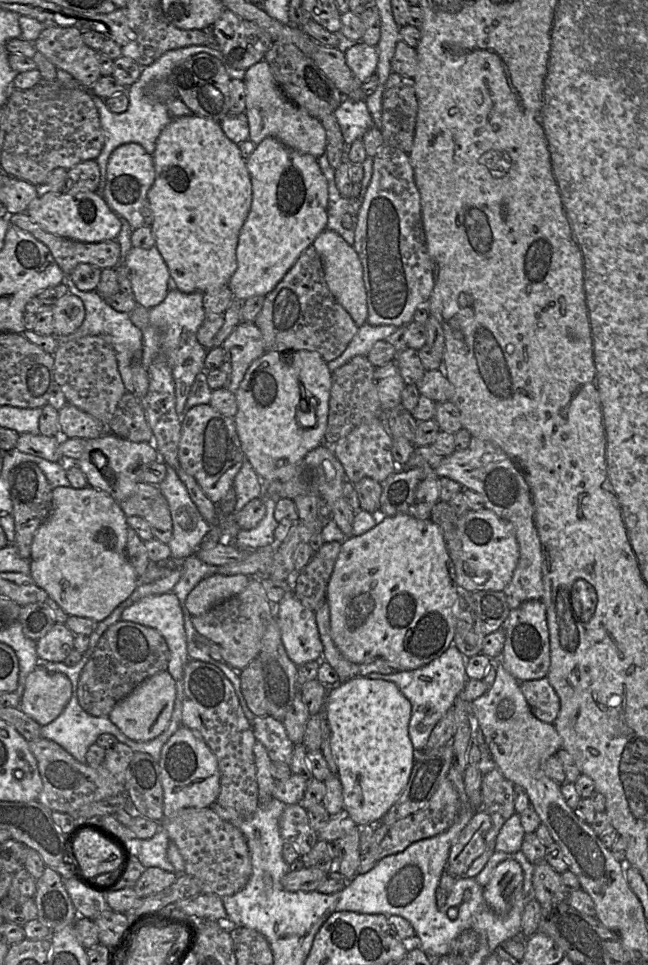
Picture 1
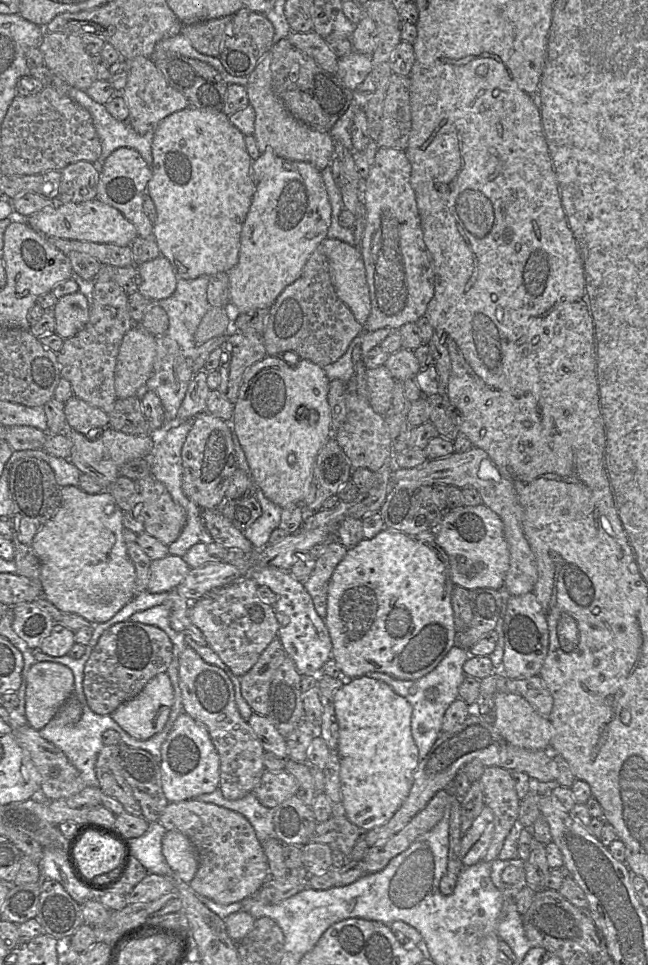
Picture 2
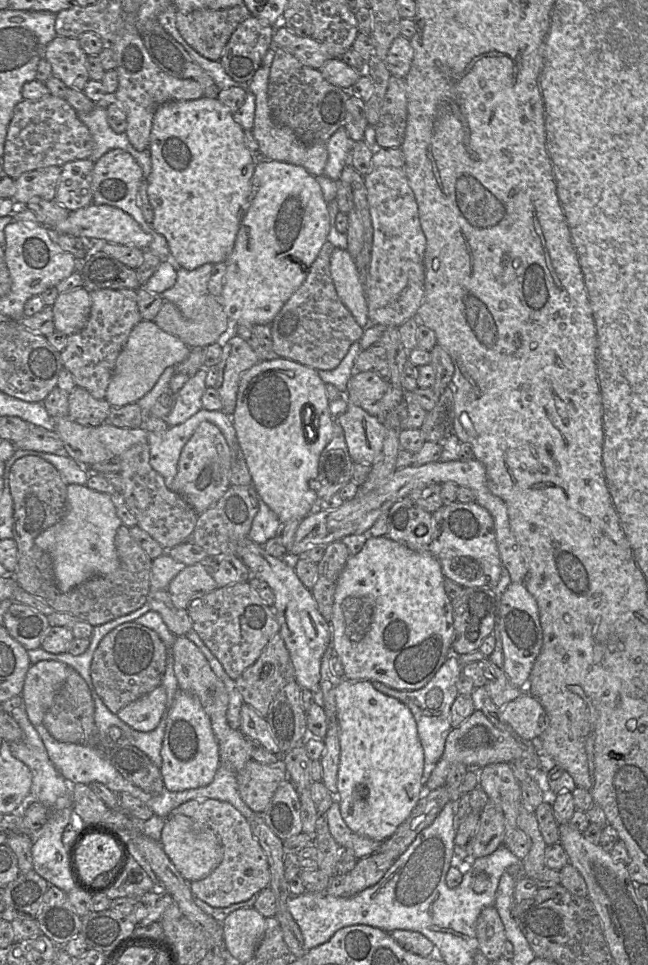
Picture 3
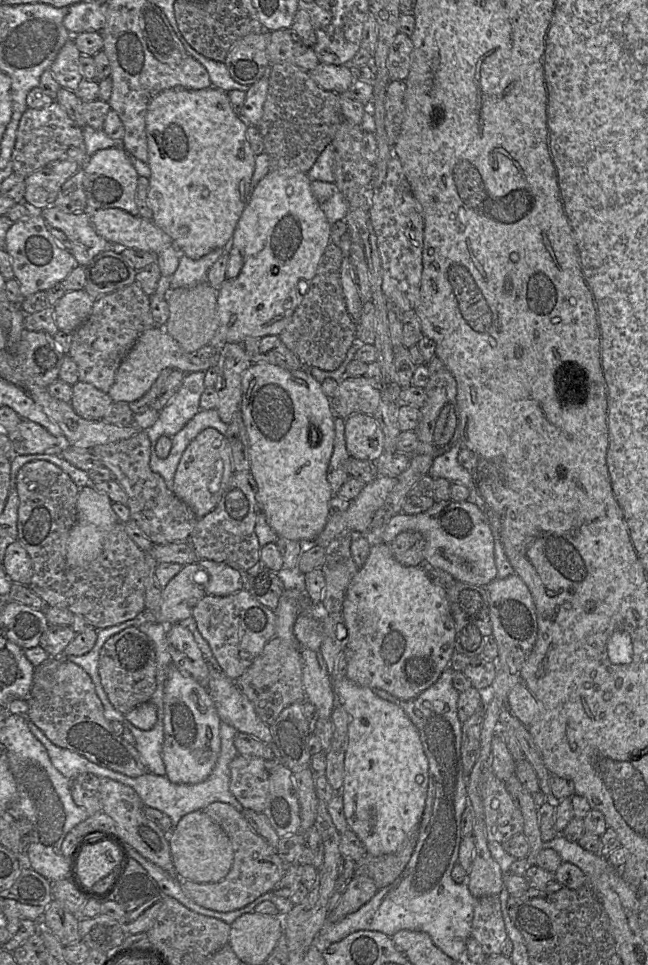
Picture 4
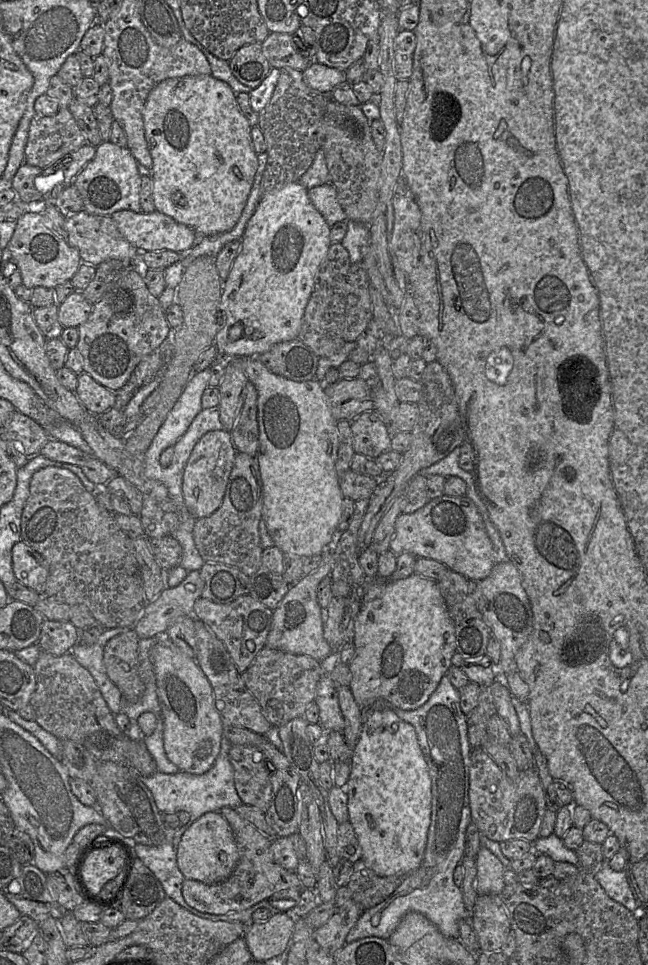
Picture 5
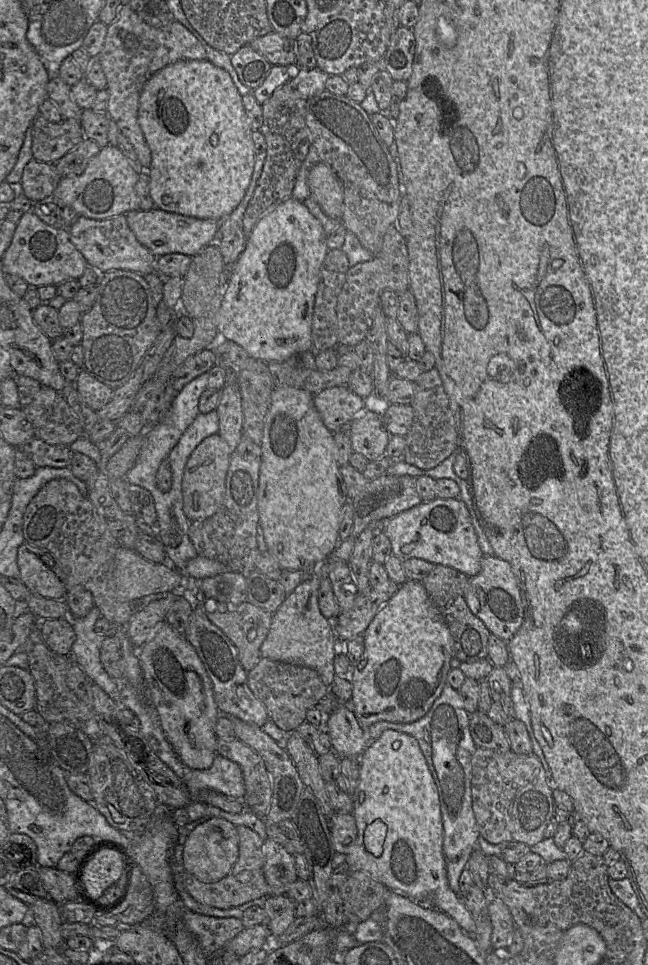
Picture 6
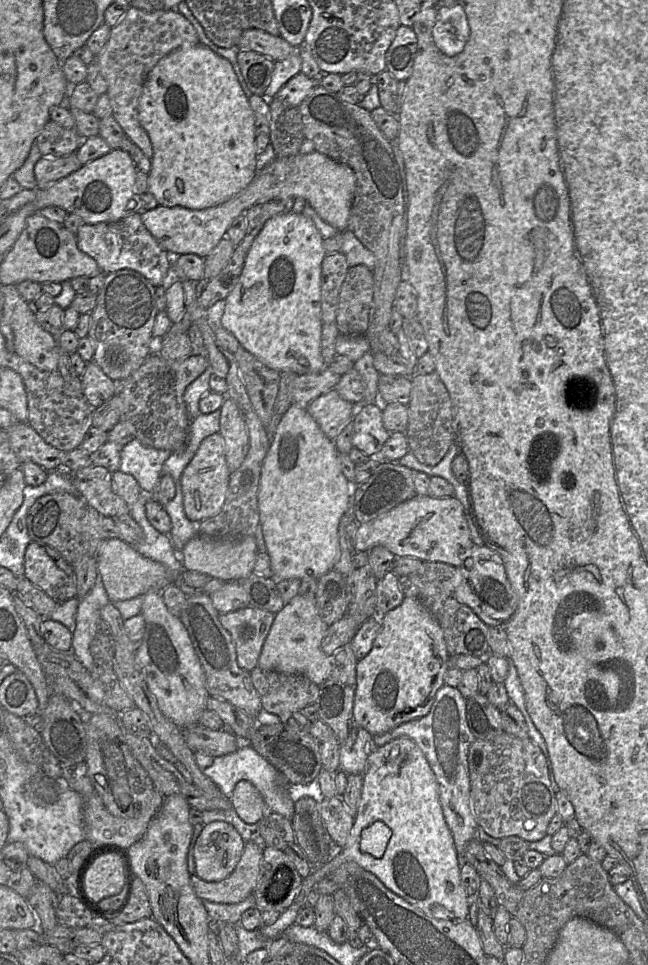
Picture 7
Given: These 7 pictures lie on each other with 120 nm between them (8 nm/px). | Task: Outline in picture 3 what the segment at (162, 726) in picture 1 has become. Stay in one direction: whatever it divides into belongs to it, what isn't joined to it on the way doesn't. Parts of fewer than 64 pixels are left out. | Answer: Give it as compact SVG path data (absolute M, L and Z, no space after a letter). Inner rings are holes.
M162 685L123 707L117 716L139 732L153 731L161 721L166 707L167 695Z

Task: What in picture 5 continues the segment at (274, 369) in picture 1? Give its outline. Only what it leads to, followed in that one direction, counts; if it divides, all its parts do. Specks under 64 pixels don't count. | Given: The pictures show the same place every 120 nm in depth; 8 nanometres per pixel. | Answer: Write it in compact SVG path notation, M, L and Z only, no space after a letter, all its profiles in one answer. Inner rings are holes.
M258 357L242 358L242 368L258 392L262 519L283 553L302 557L321 554L338 530L344 498L335 470L338 421L332 416L324 383L316 378L294 381L274 374Z

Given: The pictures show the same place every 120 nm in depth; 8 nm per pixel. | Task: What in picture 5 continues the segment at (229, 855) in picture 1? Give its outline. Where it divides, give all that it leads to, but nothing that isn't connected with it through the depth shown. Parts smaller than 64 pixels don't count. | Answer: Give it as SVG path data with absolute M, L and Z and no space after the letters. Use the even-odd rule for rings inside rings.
M223 807L220 814L230 824L239 851L239 861L232 875L217 884L205 884L197 880L184 879L182 895L193 908L211 914L227 914L246 910L256 903L269 899L273 894L290 888L304 889L295 871L289 871L278 865L272 853L272 840L244 819L234 808Z

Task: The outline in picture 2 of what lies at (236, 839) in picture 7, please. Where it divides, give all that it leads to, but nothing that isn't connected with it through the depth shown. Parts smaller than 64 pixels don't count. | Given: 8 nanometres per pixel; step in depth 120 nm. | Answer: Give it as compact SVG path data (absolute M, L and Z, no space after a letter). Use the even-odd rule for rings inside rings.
M166 831L162 838L162 853L173 873L190 883L199 866L199 857L191 841L179 831Z

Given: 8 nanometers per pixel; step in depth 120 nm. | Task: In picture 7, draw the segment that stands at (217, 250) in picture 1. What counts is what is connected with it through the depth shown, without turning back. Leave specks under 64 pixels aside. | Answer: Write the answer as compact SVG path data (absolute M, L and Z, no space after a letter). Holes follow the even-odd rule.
M182 46L163 57L146 78L138 114L153 148L149 189L158 205L195 210L217 206L254 179L254 112L231 62L208 46Z

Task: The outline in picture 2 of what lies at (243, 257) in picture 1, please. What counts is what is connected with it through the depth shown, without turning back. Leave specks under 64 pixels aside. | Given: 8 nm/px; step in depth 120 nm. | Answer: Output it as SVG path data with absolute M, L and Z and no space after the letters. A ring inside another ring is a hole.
M266 149L253 161L252 173L255 192L240 234L238 262L228 272L230 303L226 308L237 313L269 309L281 292L301 276L310 255L327 238L331 223L331 205L321 171L310 163L286 160Z

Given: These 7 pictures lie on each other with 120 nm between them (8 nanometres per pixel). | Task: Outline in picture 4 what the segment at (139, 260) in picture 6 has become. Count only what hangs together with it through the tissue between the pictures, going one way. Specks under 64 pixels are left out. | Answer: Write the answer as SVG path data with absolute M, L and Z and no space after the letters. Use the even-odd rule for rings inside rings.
M48 206L40 212L48 227L61 230L71 242L69 251L79 266L86 267L95 256L116 248L112 243L99 236L90 218L90 211L65 212Z

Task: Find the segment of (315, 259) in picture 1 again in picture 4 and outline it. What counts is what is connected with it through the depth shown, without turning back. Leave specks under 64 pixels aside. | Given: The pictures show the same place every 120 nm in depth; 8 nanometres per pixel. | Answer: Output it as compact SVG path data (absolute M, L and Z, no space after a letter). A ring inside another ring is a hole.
M332 242L328 244L302 302L296 308L290 323L279 335L304 368L316 367L324 371L334 371L343 363L349 348L358 343L357 323L347 311L341 285L340 268L344 257L341 248Z

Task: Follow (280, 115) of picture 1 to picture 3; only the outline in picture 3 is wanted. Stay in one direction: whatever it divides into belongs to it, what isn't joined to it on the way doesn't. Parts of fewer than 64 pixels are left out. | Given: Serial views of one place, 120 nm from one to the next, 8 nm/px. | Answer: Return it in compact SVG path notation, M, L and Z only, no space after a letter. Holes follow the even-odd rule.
M273 35L271 48L265 54L259 69L249 82L248 90L256 97L256 108L252 134L258 142L262 158L286 162L305 168L314 177L322 176L328 159L326 143L305 144L301 142L295 133L288 127L278 124L272 117L268 104L268 83L271 65L277 48L273 46Z

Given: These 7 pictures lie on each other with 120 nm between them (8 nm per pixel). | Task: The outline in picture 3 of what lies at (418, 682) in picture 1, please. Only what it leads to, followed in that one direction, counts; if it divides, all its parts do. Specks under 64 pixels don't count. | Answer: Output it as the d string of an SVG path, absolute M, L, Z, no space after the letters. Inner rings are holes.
M449 655L431 680L424 687L417 690L396 690L381 682L372 682L376 690L400 700L411 710L417 724L418 736L424 750L424 770L422 778L424 786L441 758L444 752L446 738L452 730L450 711L452 704L459 695L456 682L462 674L462 667L456 655Z

